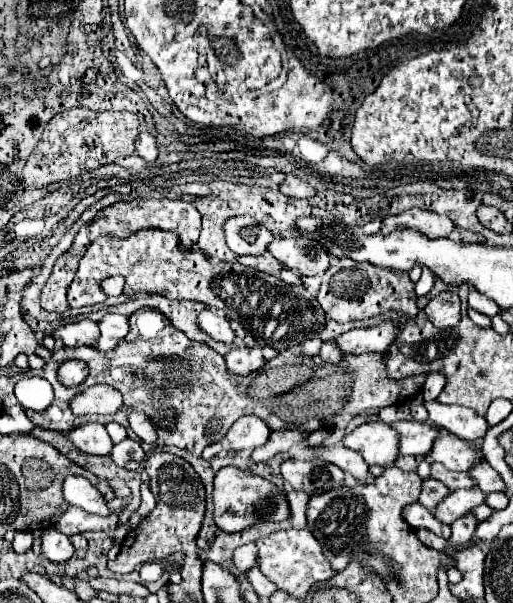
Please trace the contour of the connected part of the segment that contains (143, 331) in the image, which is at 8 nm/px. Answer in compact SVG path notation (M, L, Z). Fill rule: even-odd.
M143 308L141 312L135 312L129 320L131 320L131 330L115 350L101 352L89 346L79 346L79 348L63 346L59 350L53 350L51 360L41 370L33 370L35 376L49 380L55 390L55 400L51 402L49 408L45 408L43 412L27 410L27 416L39 428L69 432L71 428L81 426L85 422L109 424L111 416L75 416L69 408L69 400L77 392L93 384L109 384L117 388L121 394L131 392L131 388L135 388L135 380L127 376L127 368L143 368L143 364L147 364L147 360L151 360L153 356L165 356L167 360L191 360L191 372L187 372L187 388L179 388L179 424L175 424L175 432L155 430L157 440L153 444L143 444L145 452L153 452L165 446L177 446L195 456L201 456L205 446L219 442L227 434L231 424L245 414L259 416L271 430L287 430L287 428L319 430L325 424L344 430L354 416L367 413L369 408L391 406L391 404L397 404L399 398L401 402L411 400L421 392L427 380L427 374L409 376L401 380L389 378L383 354L365 354L365 356L343 354L343 360L339 364L325 364L319 356L281 354L271 360L273 364L271 368L263 366L259 372L251 376L235 376L227 372L223 356L219 356L215 350L211 350L205 344L189 340L183 332L175 330L161 312ZM71 358L83 360L89 368L89 376L83 380L81 386L65 388L57 380L57 368L61 366L61 362Z

